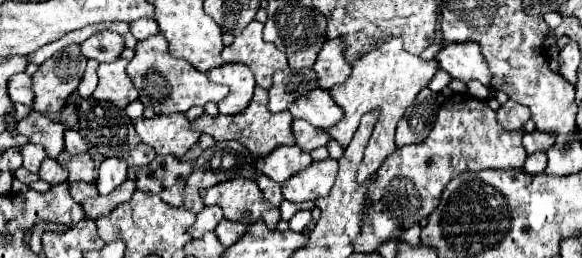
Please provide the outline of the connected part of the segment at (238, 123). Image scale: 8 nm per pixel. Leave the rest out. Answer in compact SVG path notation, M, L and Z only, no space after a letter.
M256 87L250 105L242 113L236 113L236 115L216 115L216 117L210 117L210 115L204 113L196 121L192 121L192 129L200 131L200 133L210 133L216 141L236 139L242 145L246 145L254 155L264 157L272 149L280 147L280 145L294 145L296 143L296 139L292 137L292 121L294 121L294 117L288 111L270 113L266 109L266 105L268 105L268 91L262 89L262 87Z

